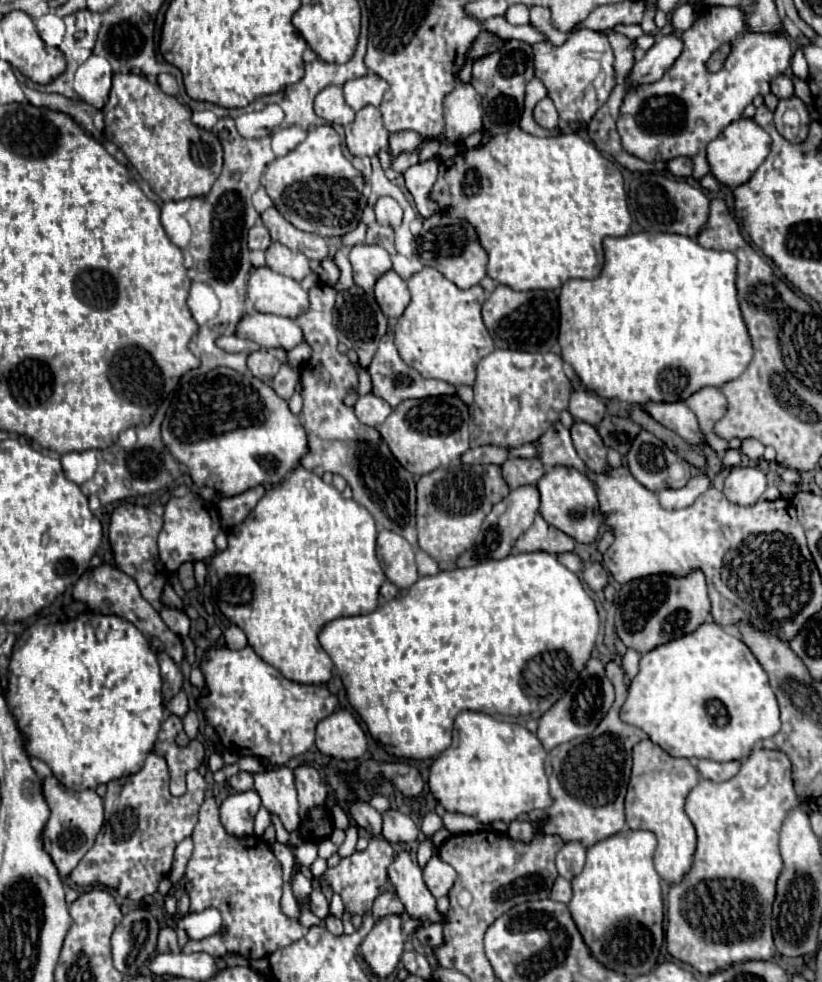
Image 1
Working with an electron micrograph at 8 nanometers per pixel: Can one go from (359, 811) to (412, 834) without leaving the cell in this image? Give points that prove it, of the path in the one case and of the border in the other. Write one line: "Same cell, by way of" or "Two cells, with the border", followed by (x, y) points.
Two cells, with the border (380, 836), (383, 826), (381, 813)

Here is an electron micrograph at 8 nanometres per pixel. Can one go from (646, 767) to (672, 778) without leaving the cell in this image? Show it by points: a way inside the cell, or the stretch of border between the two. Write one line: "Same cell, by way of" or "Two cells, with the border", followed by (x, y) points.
Same cell, by way of (662, 766)

